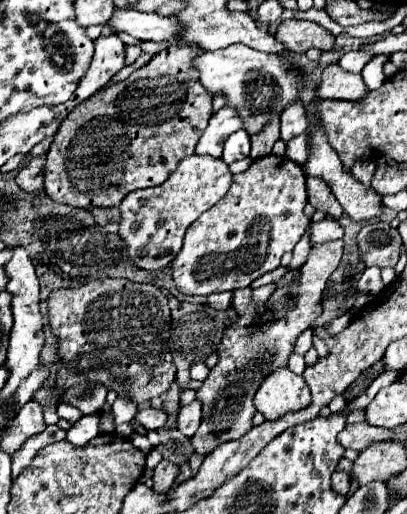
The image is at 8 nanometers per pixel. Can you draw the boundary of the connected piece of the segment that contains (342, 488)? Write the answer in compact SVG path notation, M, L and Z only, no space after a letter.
M335 472L333 474L333 490L337 494L347 494L349 492L349 486L351 486L349 474L345 474L345 472Z

